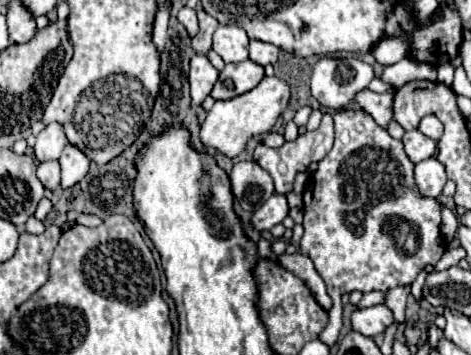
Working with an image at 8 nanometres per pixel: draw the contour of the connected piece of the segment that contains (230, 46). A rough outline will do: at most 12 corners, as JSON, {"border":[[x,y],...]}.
{"border":[[219,26],[213,50],[225,62],[249,58],[241,26]]}

